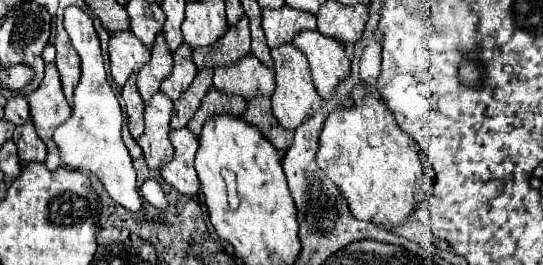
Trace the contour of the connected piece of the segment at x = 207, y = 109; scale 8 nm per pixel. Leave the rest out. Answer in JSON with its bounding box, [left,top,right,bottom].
[188,89,246,137]

